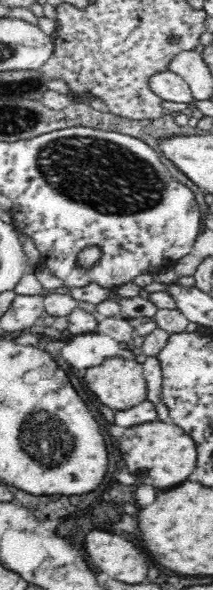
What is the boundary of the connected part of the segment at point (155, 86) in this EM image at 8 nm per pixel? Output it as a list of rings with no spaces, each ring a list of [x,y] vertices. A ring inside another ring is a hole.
[[[169,70],[150,76],[149,85],[151,91],[163,101],[191,103],[195,100],[184,78]]]

